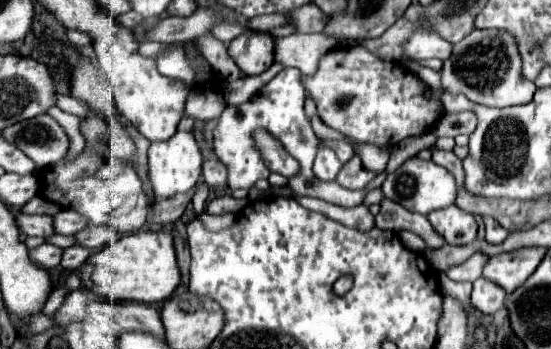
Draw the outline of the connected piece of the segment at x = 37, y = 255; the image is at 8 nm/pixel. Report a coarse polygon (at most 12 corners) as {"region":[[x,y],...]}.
{"region":[[44,242],[30,250],[32,262],[42,268],[60,264],[64,248]]}

